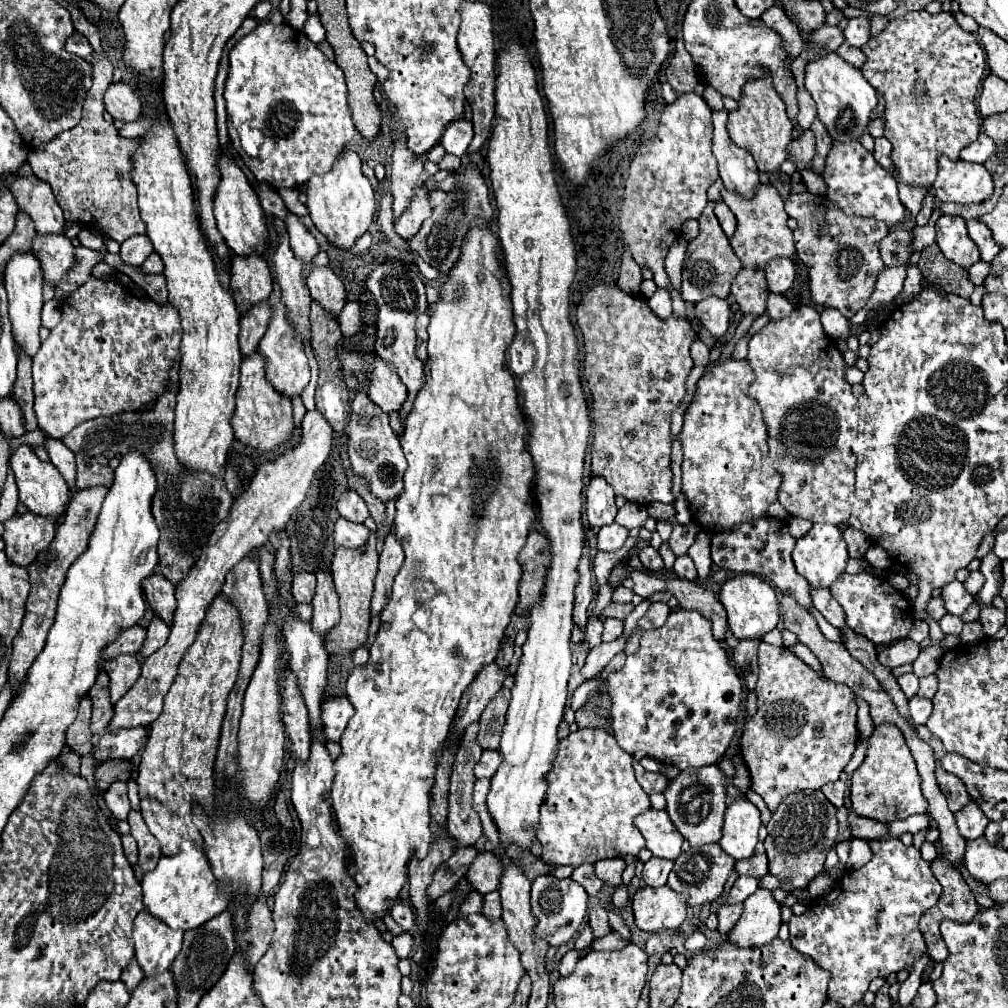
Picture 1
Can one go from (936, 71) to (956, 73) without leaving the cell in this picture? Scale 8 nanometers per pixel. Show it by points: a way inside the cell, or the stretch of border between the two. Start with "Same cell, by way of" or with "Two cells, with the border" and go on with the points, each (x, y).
Same cell, by way of (946, 70)

